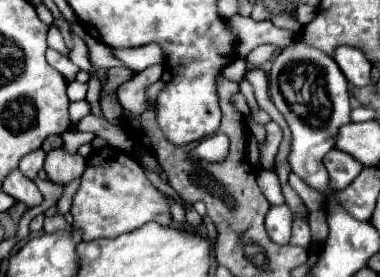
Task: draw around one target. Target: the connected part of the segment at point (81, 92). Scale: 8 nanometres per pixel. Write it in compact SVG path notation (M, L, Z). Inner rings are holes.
M76 80L68 83L67 95L70 101L85 99L88 90L87 83L80 83Z

